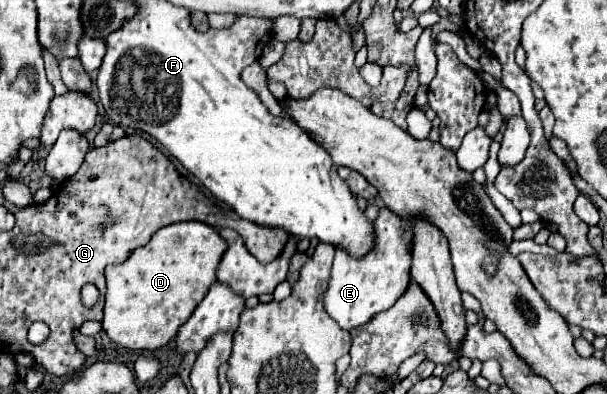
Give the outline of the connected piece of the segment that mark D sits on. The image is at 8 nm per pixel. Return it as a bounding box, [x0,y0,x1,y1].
[101,222,227,350]

